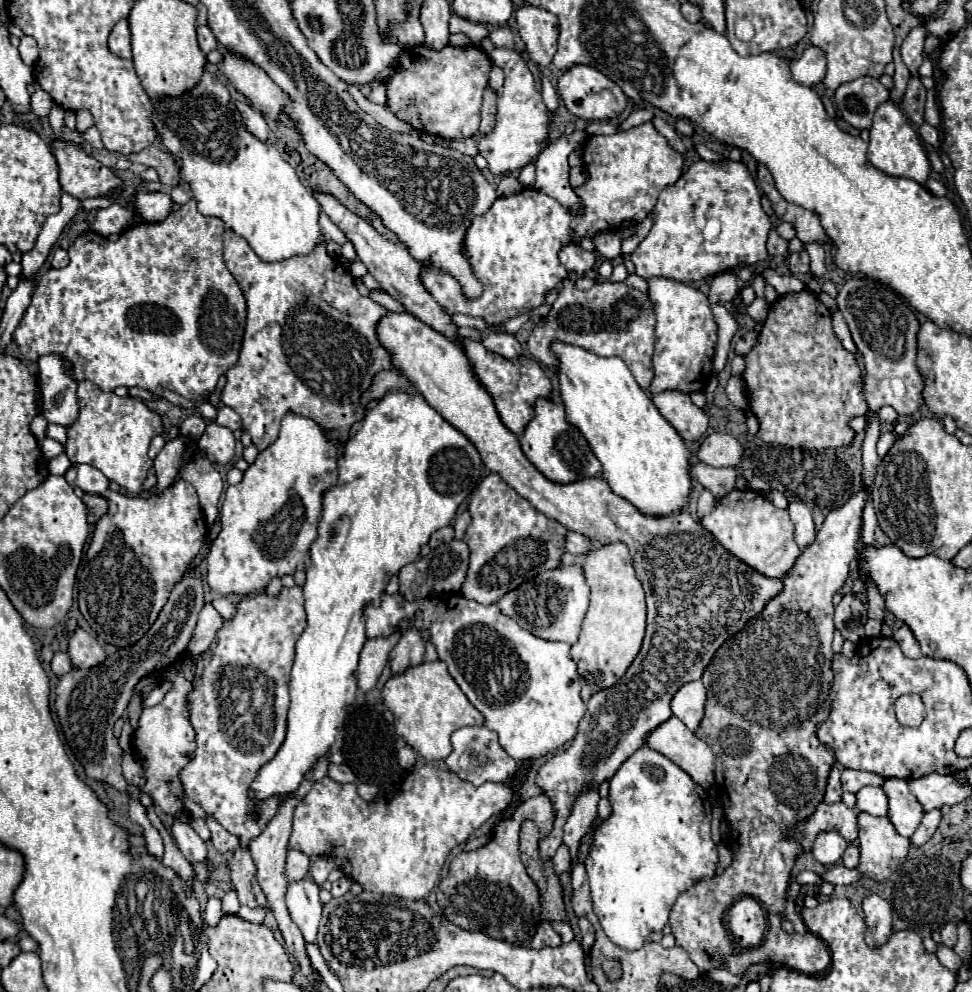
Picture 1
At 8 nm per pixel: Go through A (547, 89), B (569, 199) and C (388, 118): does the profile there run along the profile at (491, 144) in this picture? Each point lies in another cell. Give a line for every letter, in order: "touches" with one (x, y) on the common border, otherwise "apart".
A: touches (542, 98)
B: touches (540, 151)
C: apart

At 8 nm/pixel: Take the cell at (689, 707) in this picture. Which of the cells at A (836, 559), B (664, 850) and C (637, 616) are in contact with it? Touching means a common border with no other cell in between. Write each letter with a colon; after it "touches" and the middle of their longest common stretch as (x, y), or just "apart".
A: touches (705, 700)
B: apart
C: apart

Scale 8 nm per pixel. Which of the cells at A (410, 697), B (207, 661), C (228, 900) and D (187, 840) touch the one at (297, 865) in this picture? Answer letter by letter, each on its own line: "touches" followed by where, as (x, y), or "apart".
A: apart
B: apart
C: apart
D: apart

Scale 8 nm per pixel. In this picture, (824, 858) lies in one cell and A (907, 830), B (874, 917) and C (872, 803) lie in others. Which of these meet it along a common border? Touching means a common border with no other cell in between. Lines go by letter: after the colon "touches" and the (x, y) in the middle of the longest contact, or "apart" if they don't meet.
A: apart
B: apart
C: apart

